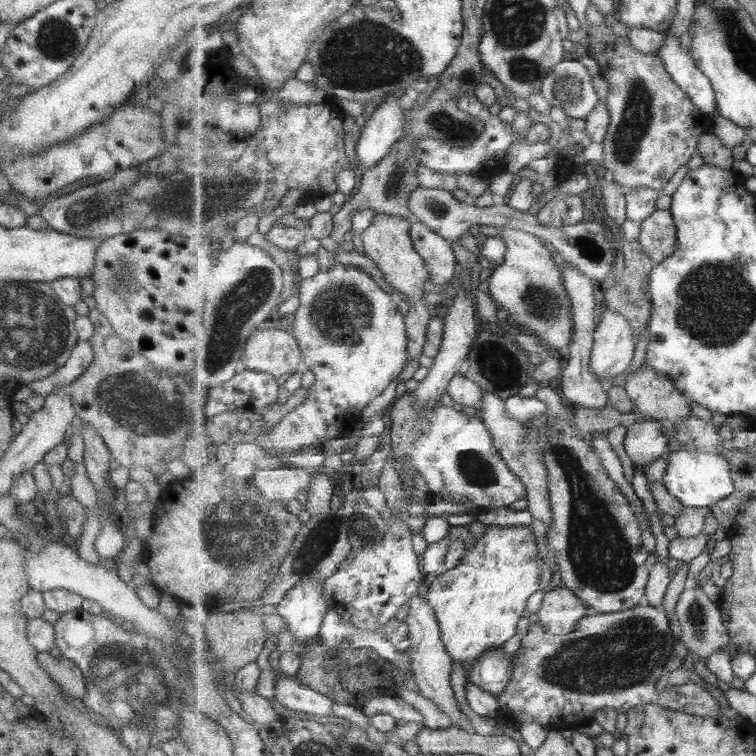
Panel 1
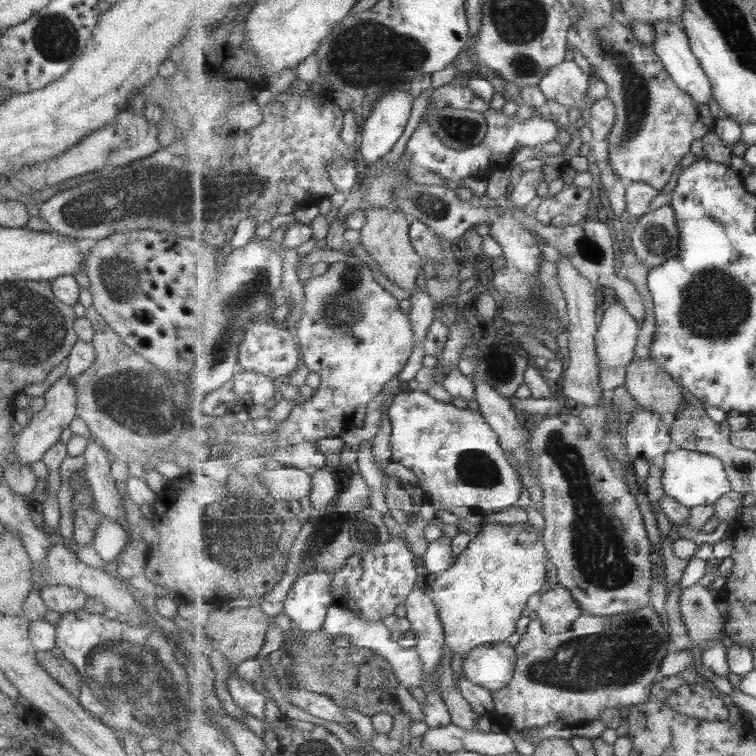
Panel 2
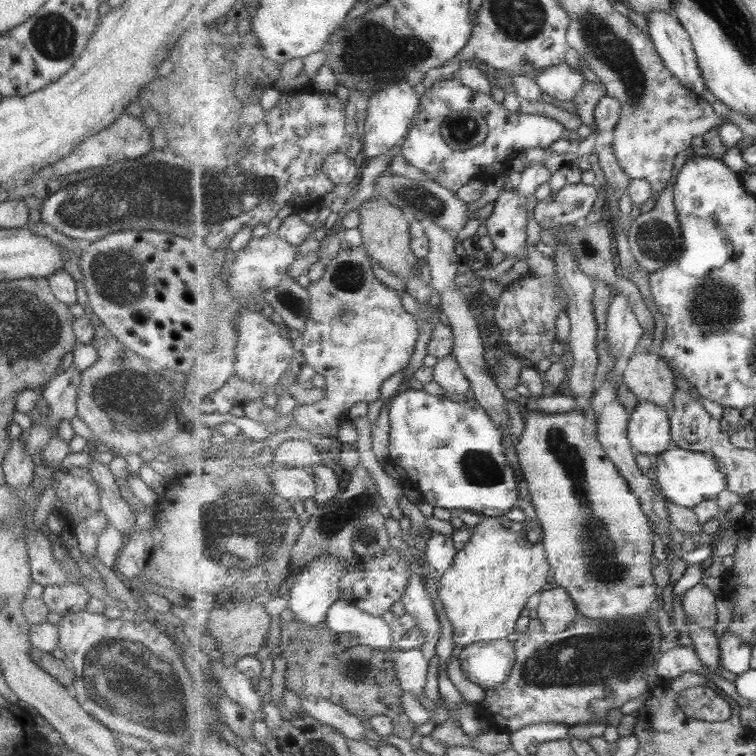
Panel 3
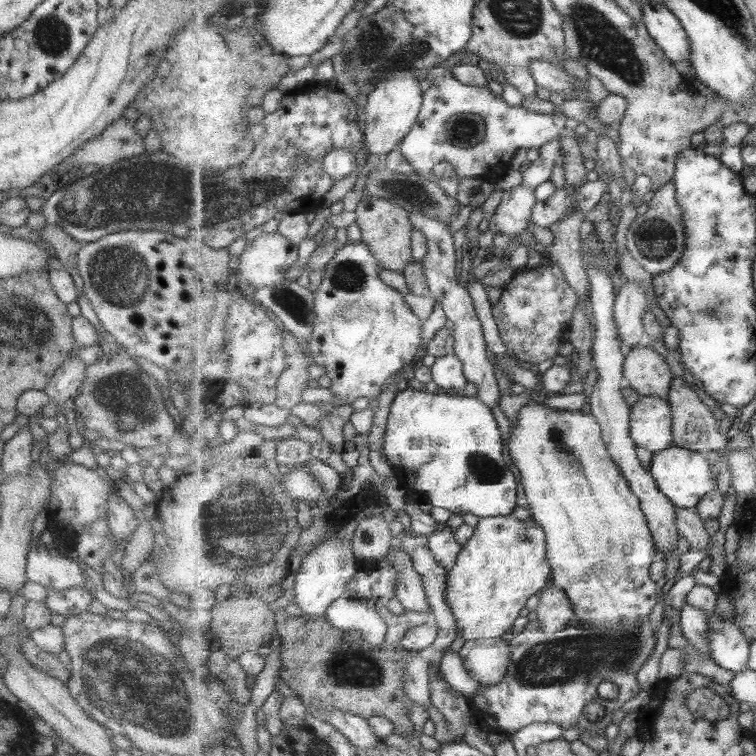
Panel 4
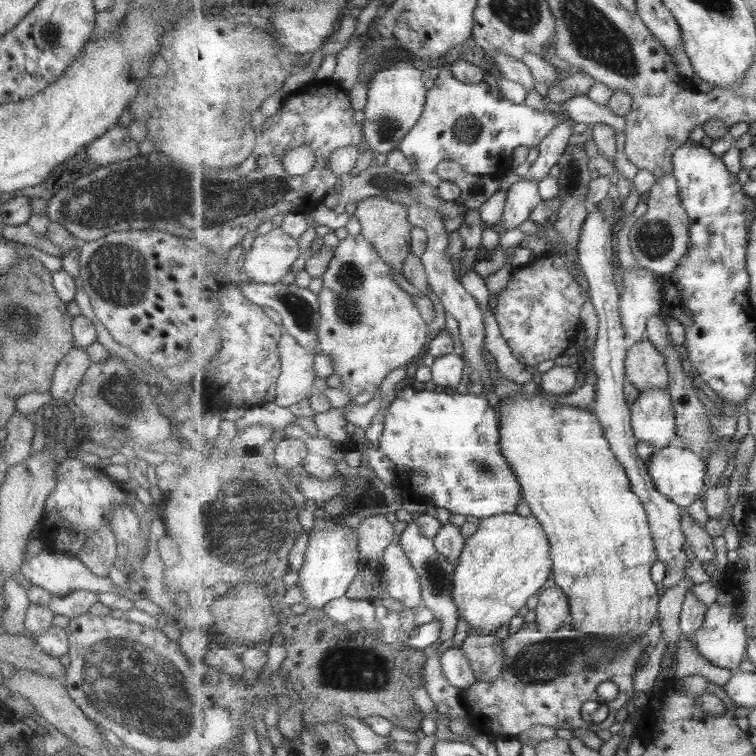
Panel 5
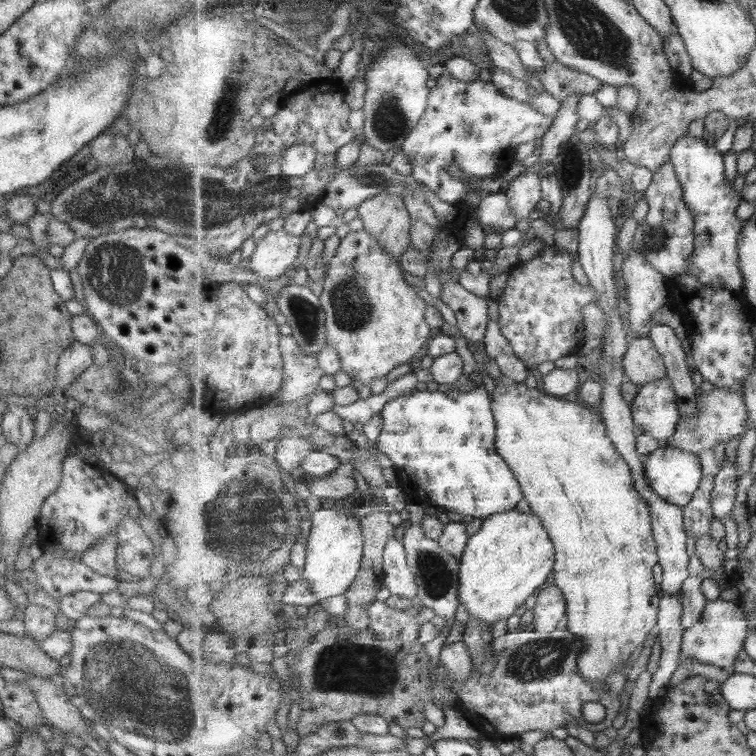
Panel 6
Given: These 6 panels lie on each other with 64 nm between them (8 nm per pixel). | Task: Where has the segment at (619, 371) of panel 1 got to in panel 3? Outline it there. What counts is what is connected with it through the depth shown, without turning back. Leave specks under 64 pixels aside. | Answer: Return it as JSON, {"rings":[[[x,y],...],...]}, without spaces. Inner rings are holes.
{"rings":[[[616,293],[607,313],[607,340],[611,354],[617,359],[631,359],[642,340],[643,326],[633,312],[633,304],[625,294]]]}

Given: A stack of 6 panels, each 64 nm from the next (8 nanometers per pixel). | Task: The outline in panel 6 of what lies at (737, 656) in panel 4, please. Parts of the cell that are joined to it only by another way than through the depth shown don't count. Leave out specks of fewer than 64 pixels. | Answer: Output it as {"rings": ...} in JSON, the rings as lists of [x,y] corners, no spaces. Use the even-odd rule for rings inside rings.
{"rings":[[[717,599],[708,602],[707,608],[701,614],[701,620],[693,628],[687,628],[683,632],[681,663],[685,658],[697,659],[703,664],[712,664],[732,671],[734,662],[739,656],[739,650],[745,647],[749,631],[749,620],[736,601]]]}

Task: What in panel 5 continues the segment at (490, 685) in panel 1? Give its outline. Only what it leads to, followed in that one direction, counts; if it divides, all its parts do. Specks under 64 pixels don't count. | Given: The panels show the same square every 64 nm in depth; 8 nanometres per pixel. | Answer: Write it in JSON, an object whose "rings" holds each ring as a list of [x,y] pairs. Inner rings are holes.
{"rings":[[[473,629],[461,645],[477,680],[493,682],[501,676],[505,665],[501,639],[491,634],[473,634]]]}

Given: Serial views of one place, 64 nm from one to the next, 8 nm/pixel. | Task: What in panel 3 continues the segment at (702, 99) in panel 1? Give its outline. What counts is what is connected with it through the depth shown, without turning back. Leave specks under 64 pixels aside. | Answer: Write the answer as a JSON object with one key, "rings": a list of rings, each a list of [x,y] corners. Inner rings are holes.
{"rings":[[[653,12],[648,18],[649,34],[665,66],[681,80],[685,88],[703,96],[707,83],[697,61],[697,53],[687,29],[668,13]]]}

